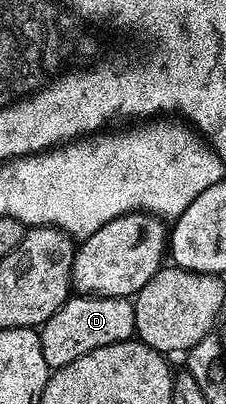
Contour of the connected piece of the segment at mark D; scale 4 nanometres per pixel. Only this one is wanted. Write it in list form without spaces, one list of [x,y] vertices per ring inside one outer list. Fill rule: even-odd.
[[[74,295],[59,311],[51,314],[39,331],[43,362],[47,362],[49,369],[56,370],[67,366],[67,362],[75,362],[75,358],[83,358],[83,354],[91,354],[91,350],[99,350],[99,346],[134,339],[137,327],[133,302],[123,296]]]

